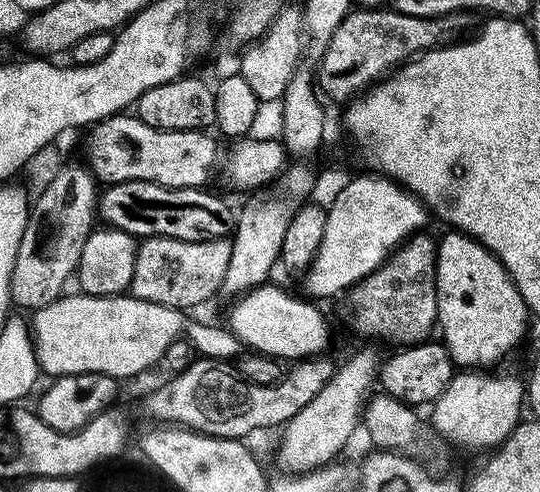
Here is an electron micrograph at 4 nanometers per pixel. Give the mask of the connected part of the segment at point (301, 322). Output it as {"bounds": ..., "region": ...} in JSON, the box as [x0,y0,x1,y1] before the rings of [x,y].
{"bounds":[227,282,329,362],"region":[[[266,282],[232,301],[227,327],[248,349],[264,356],[275,356],[282,362],[320,357],[329,344],[329,328],[324,314],[315,305],[308,304],[313,302],[305,300],[276,288],[273,282]]]}

